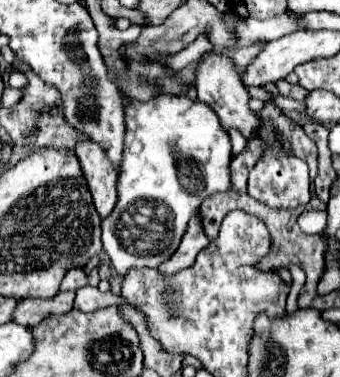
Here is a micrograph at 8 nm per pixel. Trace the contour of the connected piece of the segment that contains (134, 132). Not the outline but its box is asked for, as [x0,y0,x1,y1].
[101,95,231,275]

